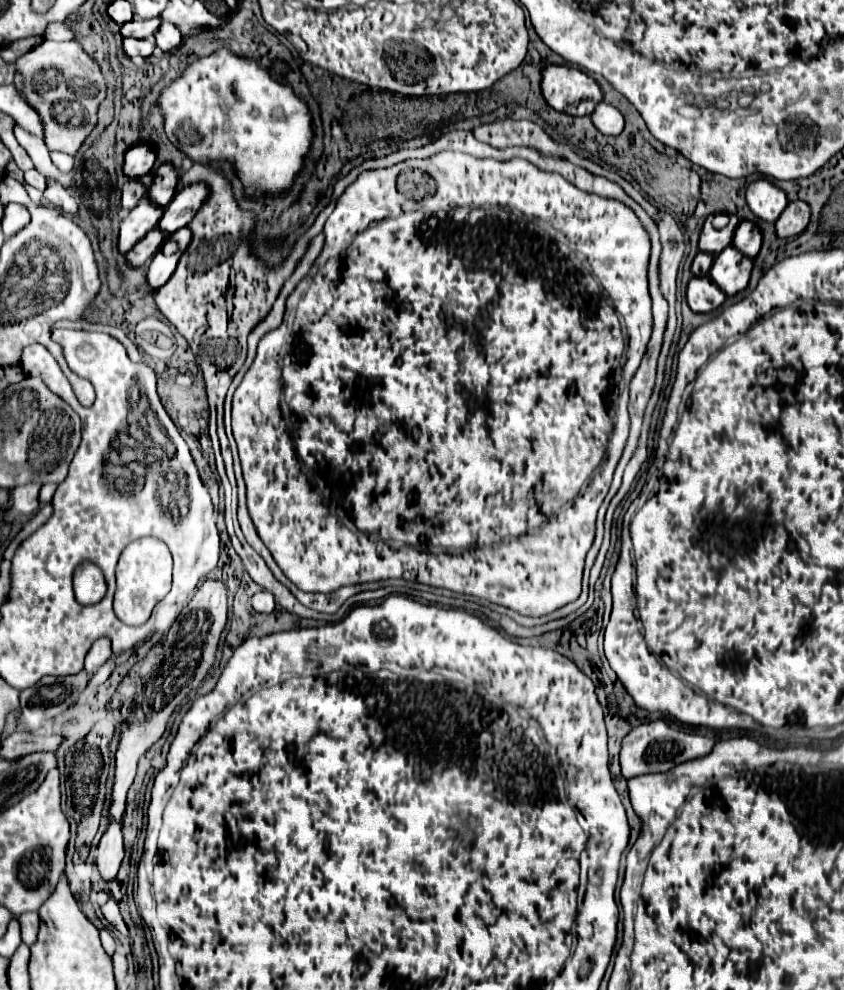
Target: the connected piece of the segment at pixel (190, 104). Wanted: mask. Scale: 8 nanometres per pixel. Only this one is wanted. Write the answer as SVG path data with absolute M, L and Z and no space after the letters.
M226 48L216 50L210 56L190 64L184 74L162 92L158 102L164 110L164 130L170 142L192 160L232 158L248 194L284 194L290 188L294 174L302 168L302 158L306 156L312 138L308 106L298 96L294 96L288 86L272 80L270 74L262 70L254 60L238 58Z

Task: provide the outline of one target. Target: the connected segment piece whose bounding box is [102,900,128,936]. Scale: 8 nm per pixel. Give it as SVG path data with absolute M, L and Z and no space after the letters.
M108 900L108 904L102 906L102 914L104 914L104 918L106 918L120 934L128 936L128 928L126 928L126 924L124 924L124 920L122 920L122 916L120 916L118 904L116 904L114 900Z

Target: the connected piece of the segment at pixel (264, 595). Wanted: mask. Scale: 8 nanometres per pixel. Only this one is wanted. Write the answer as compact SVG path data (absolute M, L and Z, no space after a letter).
M258 592L258 594L254 594L252 596L252 606L254 606L254 610L256 612L262 612L262 614L270 614L270 612L274 612L274 596L270 594L270 592Z

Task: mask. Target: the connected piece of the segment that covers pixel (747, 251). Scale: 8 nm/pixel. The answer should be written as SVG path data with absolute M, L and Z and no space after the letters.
M742 220L734 232L734 240L732 246L738 248L744 256L754 258L760 252L762 246L762 232L756 224L752 224L750 220Z

